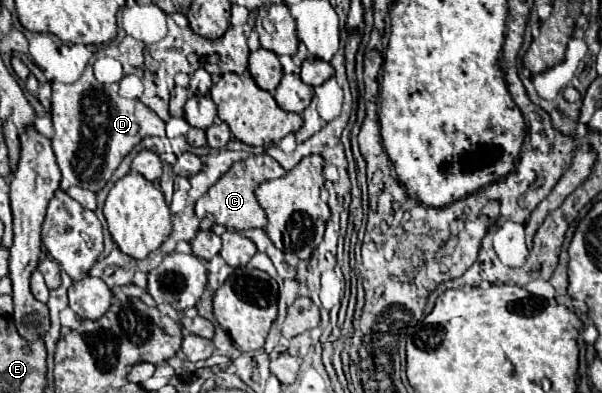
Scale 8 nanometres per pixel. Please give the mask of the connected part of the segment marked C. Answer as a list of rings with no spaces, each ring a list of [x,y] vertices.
[[[267,154],[249,156],[245,160],[239,160],[197,200],[195,214],[197,214],[197,218],[209,218],[209,220],[213,220],[213,222],[217,222],[229,230],[265,228],[267,216],[255,198],[255,188],[261,182],[265,182],[269,178],[279,178],[283,174],[285,174],[285,170],[279,166],[279,162]]]

